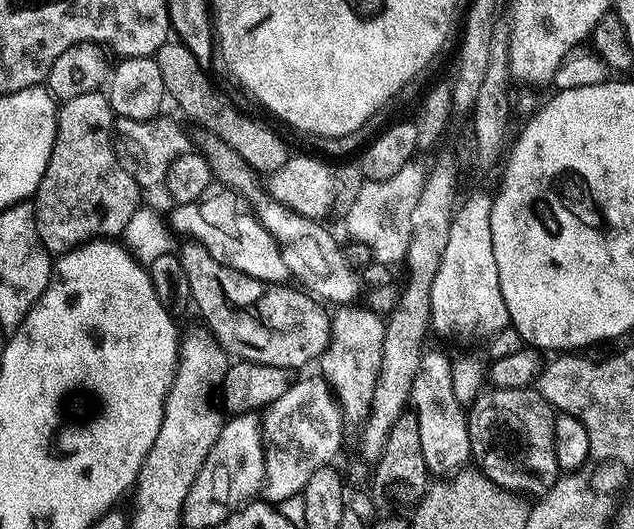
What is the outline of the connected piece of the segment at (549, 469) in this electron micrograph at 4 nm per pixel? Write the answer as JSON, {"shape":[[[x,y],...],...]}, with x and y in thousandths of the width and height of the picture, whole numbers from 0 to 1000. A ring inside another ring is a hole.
{"shape":[[[842,732],[779,733],[762,737],[735,773],[740,805],[740,836],[748,875],[785,922],[826,940],[855,941],[875,917],[885,894],[879,881],[879,858],[872,851],[872,805],[879,784],[874,771]]]}

